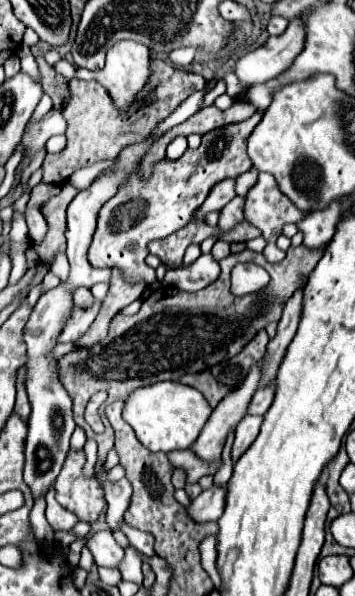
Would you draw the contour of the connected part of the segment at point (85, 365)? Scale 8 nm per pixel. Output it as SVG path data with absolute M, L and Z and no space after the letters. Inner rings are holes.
M304 244L290 246L286 250L286 258L278 264L270 264L264 258L264 254L256 254L252 250L230 254L228 258L220 260L222 274L210 286L198 292L184 292L174 286L164 286L158 292L152 292L150 298L142 302L138 314L134 316L116 314L110 322L110 330L104 340L100 340L90 348L76 348L66 356L62 356L56 362L58 380L72 398L74 422L80 428L84 428L90 440L98 442L96 472L106 462L106 456L114 446L114 430L106 422L104 434L96 434L86 424L84 408L92 394L104 390L108 392L110 402L126 400L136 388L164 380L178 380L188 372L192 374L206 370L214 364L220 364L228 356L228 346L230 346L230 358L236 356L256 336L260 328L266 328L266 324L280 320L284 304L298 288L306 284L306 278L314 270L316 262L322 258L322 252L324 246L322 248L306 248ZM240 262L254 262L266 268L270 274L270 284L258 294L234 296L230 292L230 272Z

